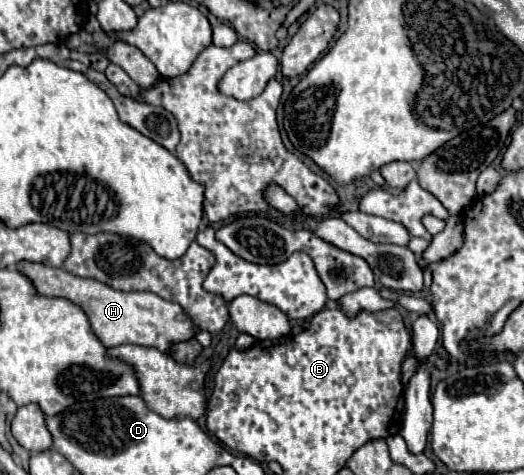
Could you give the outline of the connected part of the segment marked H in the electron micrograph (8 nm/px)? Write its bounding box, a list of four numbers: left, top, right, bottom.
[19,261,195,353]

